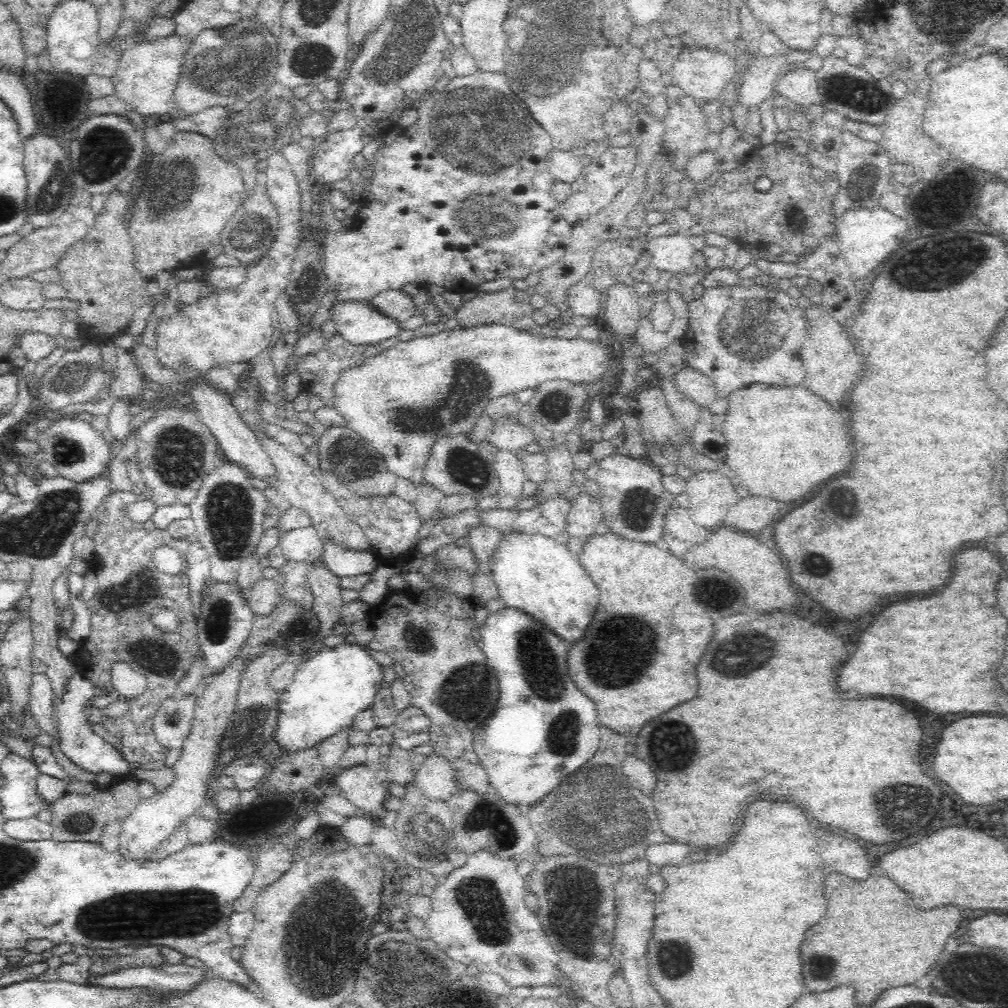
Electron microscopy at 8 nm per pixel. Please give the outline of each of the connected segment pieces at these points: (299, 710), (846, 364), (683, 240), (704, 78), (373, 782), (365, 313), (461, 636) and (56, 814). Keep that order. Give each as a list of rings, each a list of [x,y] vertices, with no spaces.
[[[345,640],[334,647],[324,646],[298,665],[291,683],[279,697],[278,741],[289,750],[306,750],[329,736],[349,729],[357,714],[374,702],[384,684],[384,672],[364,645]]]
[[[820,306],[808,307],[804,310],[804,318],[810,327],[807,340],[802,344],[802,350],[800,350],[802,363],[806,365],[806,374],[808,374],[806,384],[814,396],[822,398],[826,404],[838,406],[848,394],[850,386],[856,382],[858,370],[860,370],[860,358],[852,350],[850,340],[846,336],[850,332],[846,332],[848,327],[838,324]]]
[[[682,233],[659,236],[645,245],[650,253],[648,267],[657,272],[667,271],[683,275],[694,269],[692,258],[697,250],[690,244],[689,236]]]
[[[688,46],[676,58],[670,85],[692,100],[708,100],[720,94],[732,74],[734,64],[724,54]]]
[[[366,766],[340,773],[337,784],[342,789],[352,806],[356,808],[356,816],[367,818],[377,823],[384,814],[384,803],[388,798],[385,782],[375,778],[375,772]]]
[[[338,302],[330,313],[332,320],[336,320],[338,335],[352,347],[376,346],[401,331],[398,324],[370,311],[367,302],[356,305]]]
[[[406,591],[398,592],[391,595],[385,604],[374,609],[370,618],[376,634],[366,644],[370,650],[384,652],[403,666],[406,673],[403,684],[410,695],[412,707],[422,710],[430,721],[427,745],[432,748],[435,756],[446,761],[452,768],[457,794],[474,793],[476,796],[484,796],[490,784],[473,750],[473,732],[476,727],[484,724],[484,721],[488,721],[496,710],[499,686],[497,675],[488,666],[484,651],[471,635],[474,628],[472,604],[470,599],[462,600],[456,594],[450,594],[438,604],[419,604],[412,600]]]
[[[120,773],[119,775],[112,775],[112,784],[108,784],[106,788],[94,788],[92,792],[64,792],[56,800],[48,804],[48,810],[52,815],[50,818],[51,838],[58,842],[90,842],[97,844],[102,836],[104,828],[109,823],[122,821],[129,812],[140,802],[141,796],[139,792],[139,785],[141,781],[133,777],[130,773]]]

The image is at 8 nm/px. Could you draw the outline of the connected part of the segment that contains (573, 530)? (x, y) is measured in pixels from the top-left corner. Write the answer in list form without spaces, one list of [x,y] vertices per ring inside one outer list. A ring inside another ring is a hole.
[[[580,498],[580,502],[574,506],[574,510],[568,514],[568,534],[572,538],[590,538],[598,524],[603,521],[603,512],[600,510],[600,504],[596,500]],[[592,508],[592,512],[590,512]]]

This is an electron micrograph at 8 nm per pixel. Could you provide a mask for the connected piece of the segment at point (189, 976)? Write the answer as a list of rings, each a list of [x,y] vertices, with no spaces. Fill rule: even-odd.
[[[178,964],[132,965],[118,967],[107,973],[90,973],[85,982],[92,986],[106,988],[132,988],[145,986],[160,991],[183,991],[200,980],[204,974],[202,968]]]

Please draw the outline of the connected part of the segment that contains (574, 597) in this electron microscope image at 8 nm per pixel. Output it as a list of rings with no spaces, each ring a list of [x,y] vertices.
[[[518,534],[504,536],[504,544],[500,544],[496,556],[491,565],[492,579],[508,607],[523,612],[570,646],[584,640],[586,630],[594,620],[600,592],[584,574],[584,568],[574,554],[568,554],[564,546],[541,534]]]

